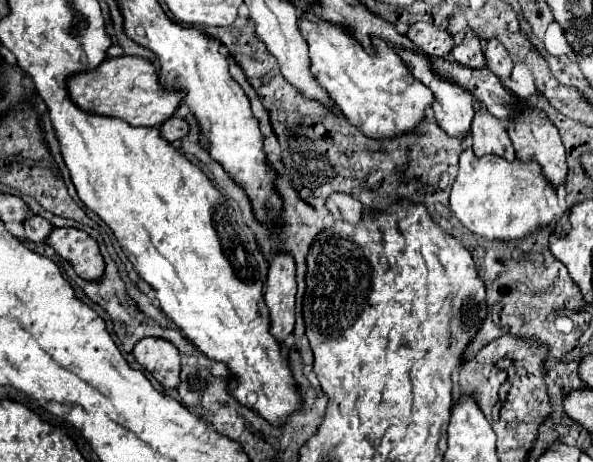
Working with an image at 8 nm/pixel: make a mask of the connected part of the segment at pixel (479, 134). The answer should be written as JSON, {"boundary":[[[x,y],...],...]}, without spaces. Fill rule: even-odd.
{"boundary":[[[484,107],[474,115],[472,139],[474,139],[476,157],[484,157],[492,153],[492,155],[504,157],[506,161],[516,159],[516,153],[514,153],[514,147],[510,143],[504,123],[498,121],[494,115],[490,115]]]}

